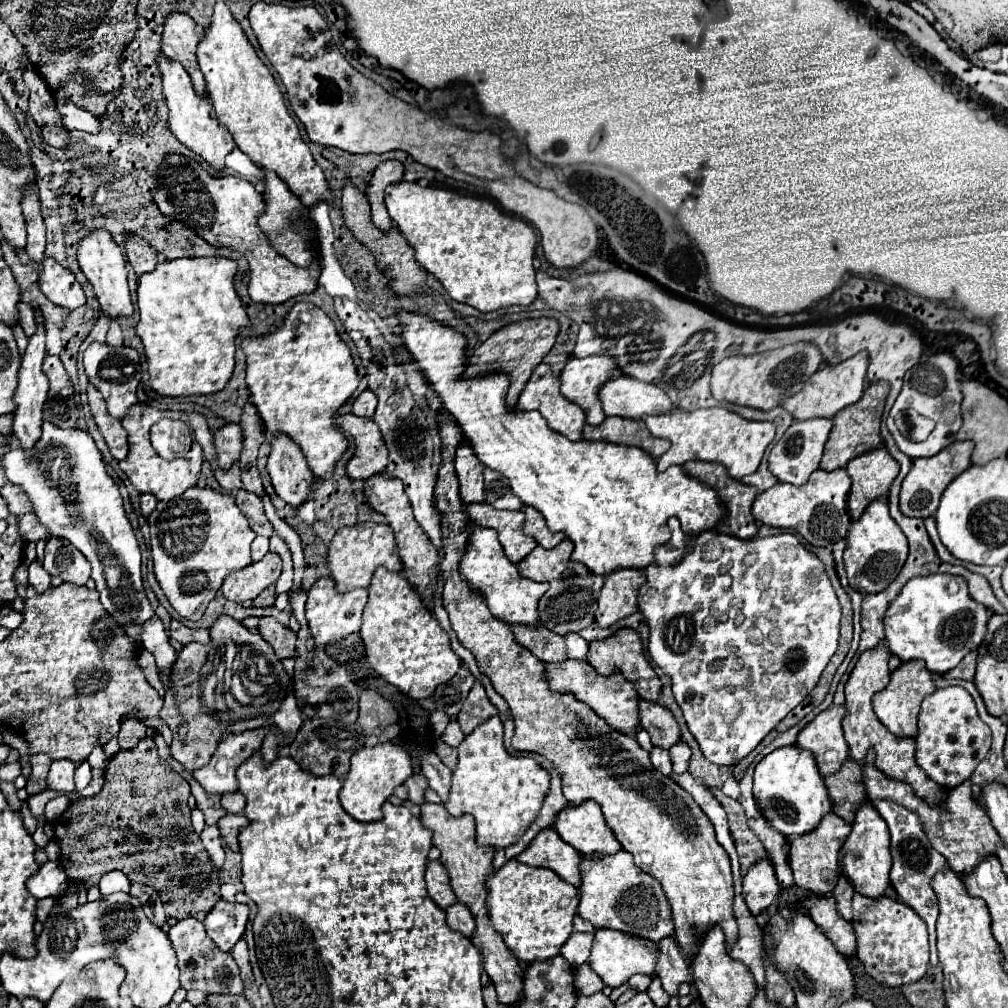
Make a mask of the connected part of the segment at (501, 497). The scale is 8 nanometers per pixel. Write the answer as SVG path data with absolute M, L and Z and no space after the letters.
M485 469L485 491L487 491L487 503L497 509L519 511L523 507L523 503L513 495L509 481L493 469Z

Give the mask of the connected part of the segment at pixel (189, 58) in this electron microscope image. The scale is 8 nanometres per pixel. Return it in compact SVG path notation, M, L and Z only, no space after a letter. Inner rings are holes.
M173 13L169 19L165 19L165 31L163 31L163 41L161 41L161 51L169 61L179 61L189 77L193 79L193 89L197 95L207 95L205 79L203 73L197 65L197 45L199 45L199 35L197 35L197 25L195 21L185 15L185 13Z

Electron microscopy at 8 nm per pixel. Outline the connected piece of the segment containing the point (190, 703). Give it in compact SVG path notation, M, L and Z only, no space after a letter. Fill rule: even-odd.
M223 615L211 627L211 643L189 643L177 655L177 663L167 679L161 679L167 695L159 717L173 731L171 755L187 773L201 769L209 763L213 751L221 743L223 733L243 733L265 727L279 711L291 685L289 673L283 669L281 659L273 653L269 643L259 635L245 629L235 619ZM221 699L225 707L221 707ZM185 721L189 725L187 739L177 739L177 729Z

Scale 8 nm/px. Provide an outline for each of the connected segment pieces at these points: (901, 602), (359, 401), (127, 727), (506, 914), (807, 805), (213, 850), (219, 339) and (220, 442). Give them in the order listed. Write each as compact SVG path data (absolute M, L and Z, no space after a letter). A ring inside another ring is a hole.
M945 573L913 577L883 617L885 643L901 661L921 659L931 673L943 675L981 645L987 633L987 619L989 611L969 597L965 579Z
M363 391L357 399L355 399L355 403L353 403L353 413L357 415L357 417L373 417L373 413L375 413L375 407L377 407L377 397L373 395L373 391Z
M125 719L123 723L121 723L121 731L119 731L119 745L121 745L121 749L133 749L133 747L137 747L137 743L143 739L147 735L147 727L141 723L141 721L137 721L137 719Z
M511 859L487 879L489 915L511 953L523 961L545 961L559 955L561 945L573 933L573 917L579 905L579 891L543 867L529 867Z
M781 747L763 757L755 767L753 793L769 827L777 829L785 837L807 835L819 825L821 817L831 811L831 799L815 757L799 747Z
M215 825L213 827L205 827L203 833L201 833L201 841L203 841L203 847L209 853L213 865L217 867L217 871L221 871L223 869L223 863L225 863L225 851L221 847L219 829Z
M205 257L205 259L173 259L173 261L163 261L157 265L157 269L153 273L145 273L139 277L139 313L141 313L141 321L137 325L137 335L141 337L143 345L145 345L145 355L147 355L147 363L149 363L149 375L151 375L151 387L163 395L163 397L187 397L187 395L211 395L211 393L219 393L225 389L227 381L233 375L233 357L235 357L235 337L239 335L239 329L243 327L251 327L251 321L243 309L243 303L233 287L233 279L237 273L237 263L227 259L227 257Z
M225 425L223 429L219 429L215 435L215 447L217 447L217 463L227 471L233 467L233 463L239 461L241 449L243 449L243 429L241 425Z

